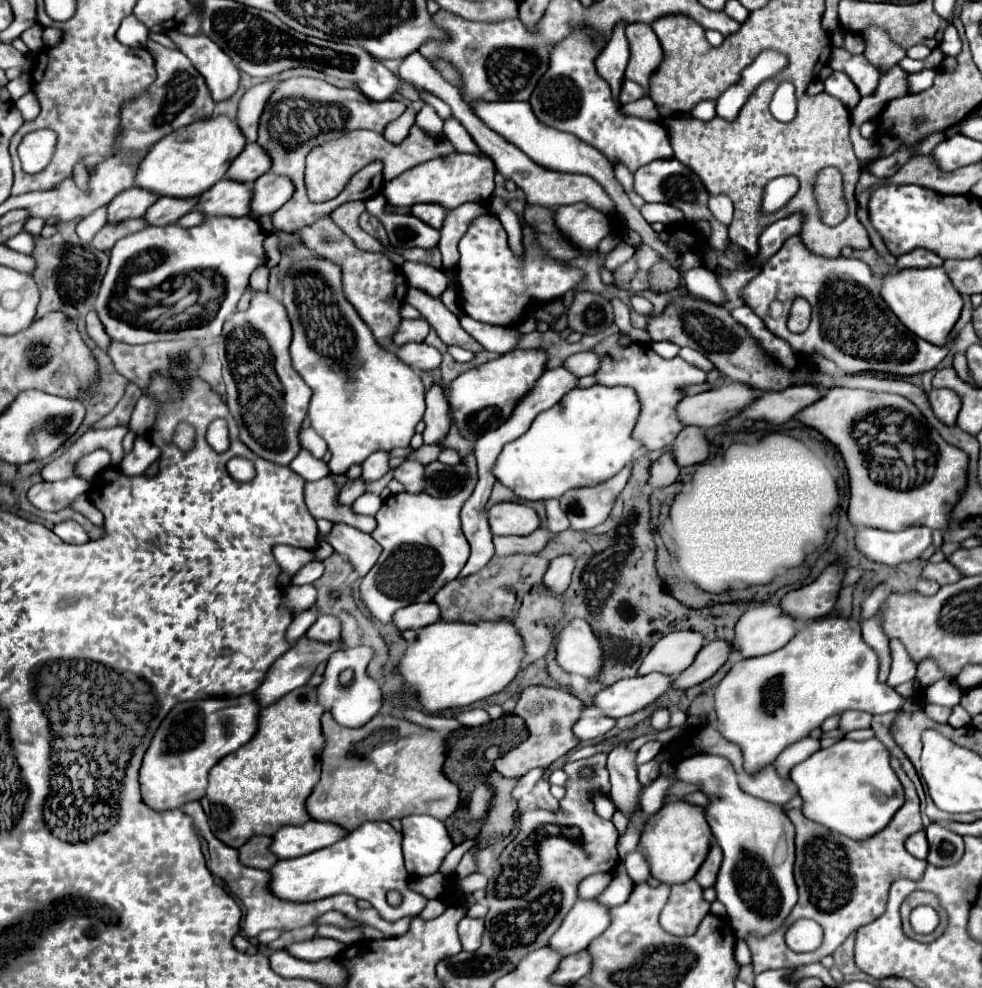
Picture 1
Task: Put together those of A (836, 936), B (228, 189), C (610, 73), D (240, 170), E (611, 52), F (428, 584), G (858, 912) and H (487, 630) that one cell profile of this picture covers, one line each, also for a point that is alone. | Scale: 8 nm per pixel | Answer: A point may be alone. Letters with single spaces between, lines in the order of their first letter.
A G
B
C E
D
F
H

